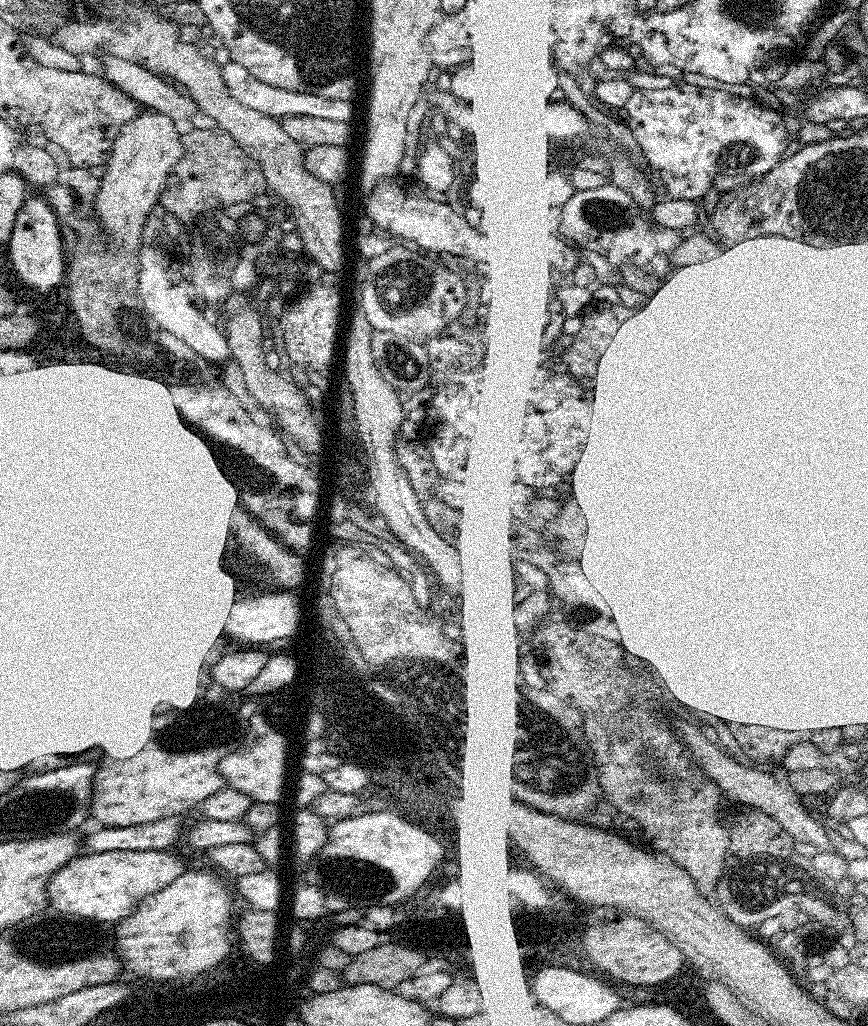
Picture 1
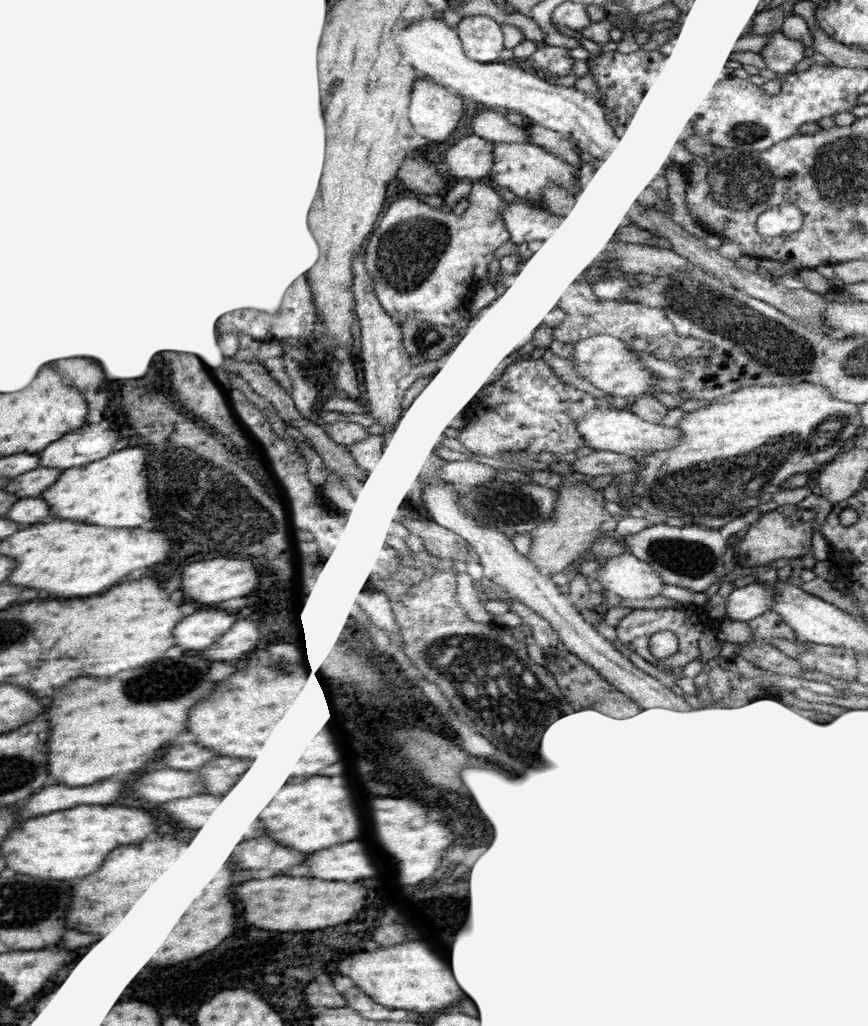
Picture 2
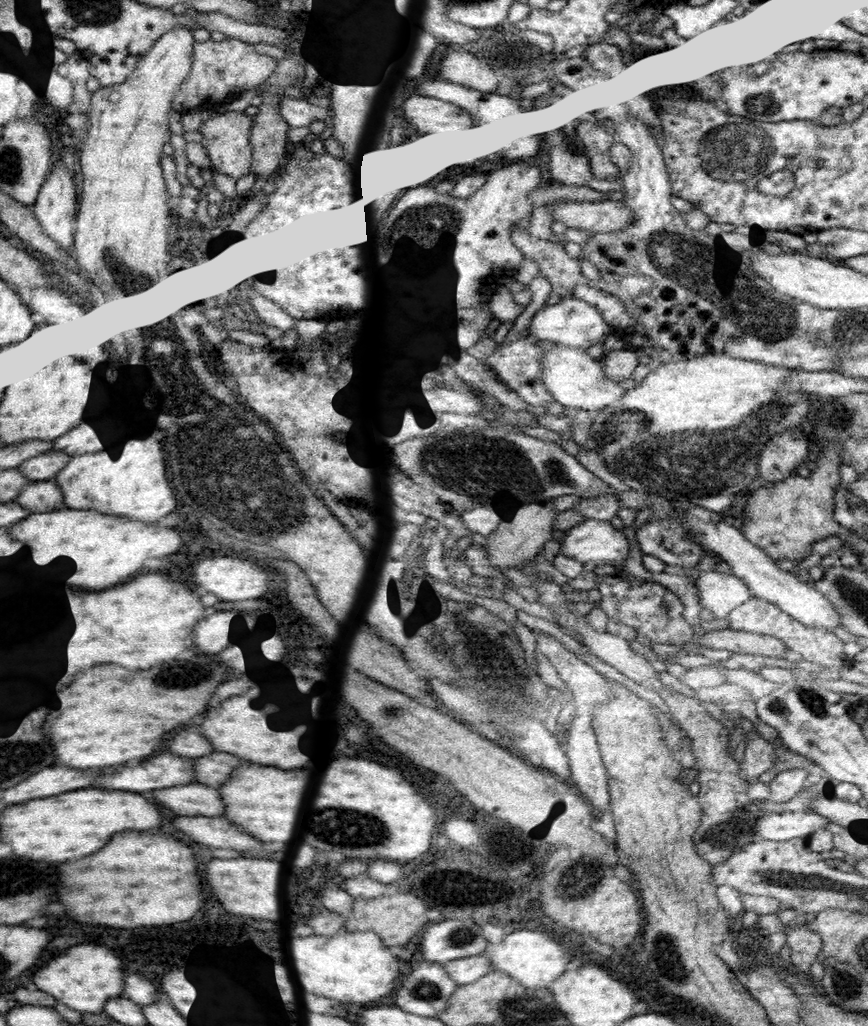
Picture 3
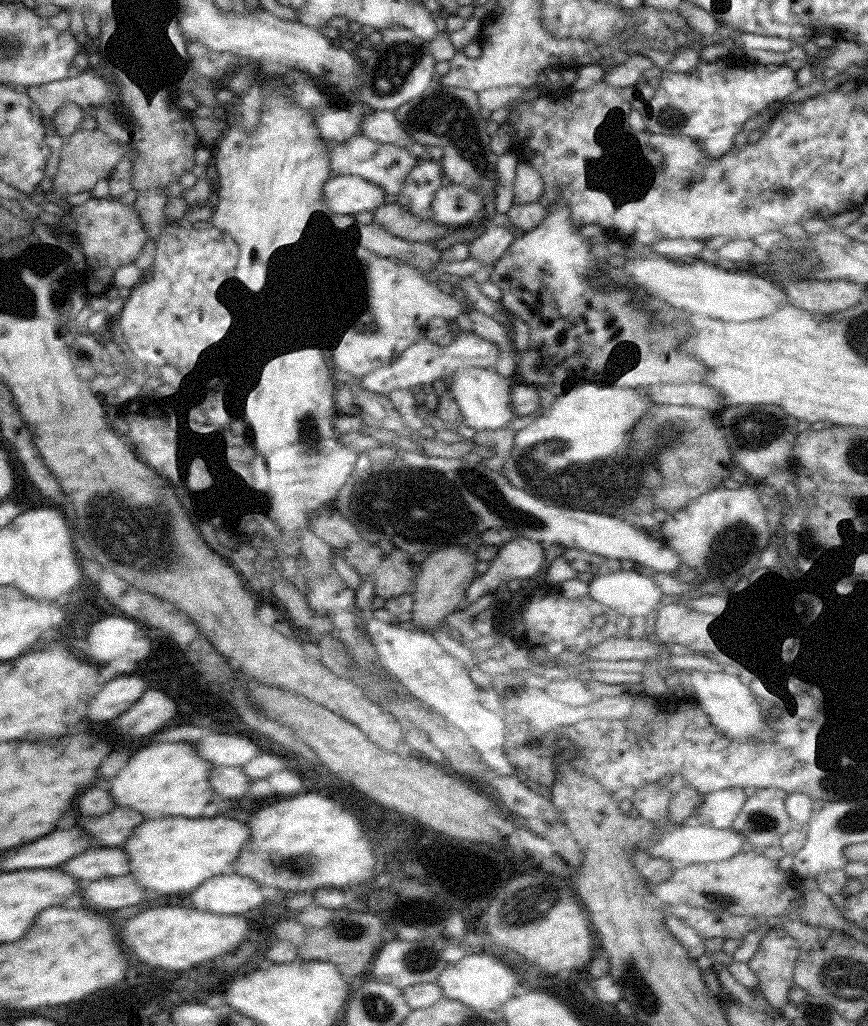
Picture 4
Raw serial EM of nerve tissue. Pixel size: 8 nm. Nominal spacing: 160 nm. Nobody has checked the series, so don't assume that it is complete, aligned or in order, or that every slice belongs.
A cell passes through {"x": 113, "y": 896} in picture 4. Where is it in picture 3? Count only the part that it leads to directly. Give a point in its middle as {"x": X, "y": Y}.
{"x": 215, "y": 832}

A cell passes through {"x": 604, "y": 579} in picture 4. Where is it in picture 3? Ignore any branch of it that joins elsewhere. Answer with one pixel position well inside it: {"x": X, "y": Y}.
{"x": 719, "y": 592}

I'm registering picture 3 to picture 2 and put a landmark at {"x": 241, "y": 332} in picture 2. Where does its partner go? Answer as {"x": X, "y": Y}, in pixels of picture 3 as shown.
{"x": 310, "y": 308}

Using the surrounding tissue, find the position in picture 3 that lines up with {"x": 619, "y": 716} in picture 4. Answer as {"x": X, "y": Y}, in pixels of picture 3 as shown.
{"x": 678, "y": 703}

